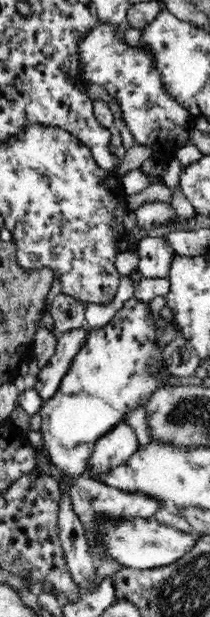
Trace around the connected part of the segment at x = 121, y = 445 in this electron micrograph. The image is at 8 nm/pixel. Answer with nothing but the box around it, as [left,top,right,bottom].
[85,422,139,475]

